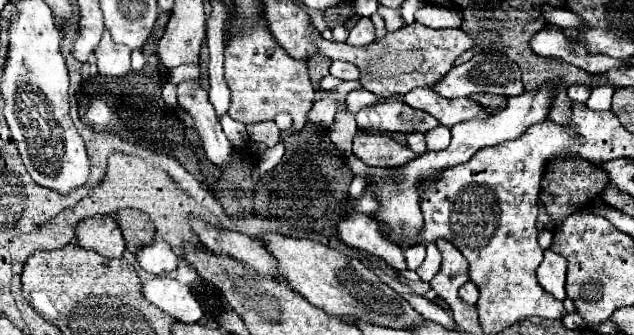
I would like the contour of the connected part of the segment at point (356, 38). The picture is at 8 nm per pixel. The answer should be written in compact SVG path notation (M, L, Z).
M362 17L354 29L350 29L350 37L348 37L348 45L370 45L376 39L376 31L374 31L374 23L370 21L370 17Z

